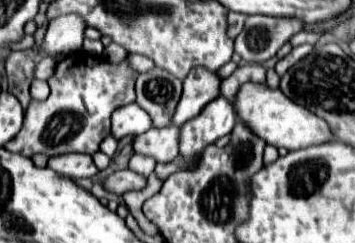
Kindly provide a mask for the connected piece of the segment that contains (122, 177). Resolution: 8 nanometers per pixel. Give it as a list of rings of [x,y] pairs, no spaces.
[[[129,169],[115,171],[109,177],[105,177],[105,181],[103,181],[103,189],[109,193],[115,193],[115,195],[123,195],[127,191],[137,191],[137,189],[143,189],[145,185],[147,185],[147,181]]]

